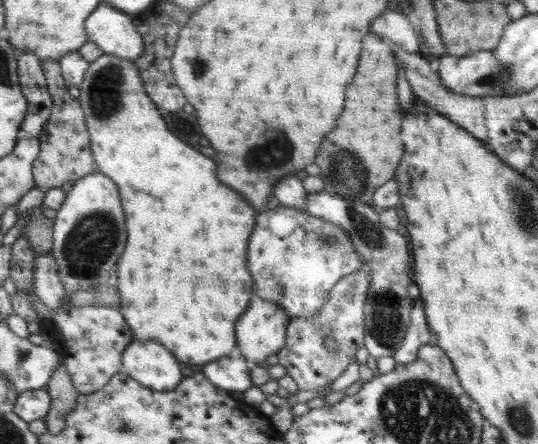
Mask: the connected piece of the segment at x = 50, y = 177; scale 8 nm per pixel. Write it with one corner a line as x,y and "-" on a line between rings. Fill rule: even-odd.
46,59
42,62
42,68
52,104
49,119
38,138
40,153
34,161
33,176
36,188
45,193
57,186
70,187
78,179
95,172
97,166
80,101
69,94
68,84
60,74
60,65
54,59

